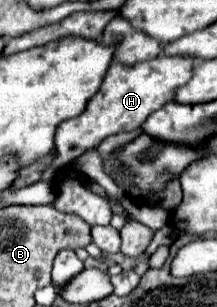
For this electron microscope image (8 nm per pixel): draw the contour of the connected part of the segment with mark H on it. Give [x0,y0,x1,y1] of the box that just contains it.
[56,56,194,166]

